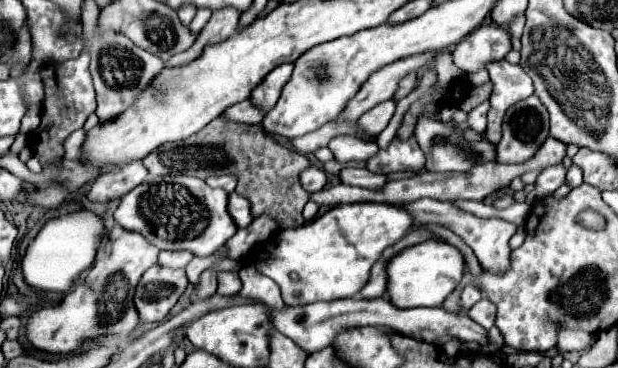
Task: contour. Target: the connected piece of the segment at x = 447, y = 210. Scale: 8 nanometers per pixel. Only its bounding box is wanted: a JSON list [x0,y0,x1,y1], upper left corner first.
[403,199,515,273]

